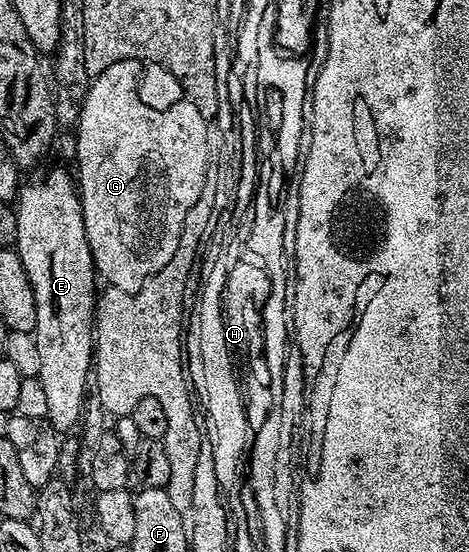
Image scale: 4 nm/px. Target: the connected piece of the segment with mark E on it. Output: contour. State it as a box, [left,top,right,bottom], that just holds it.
[16,168,96,434]

